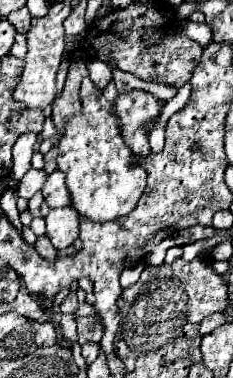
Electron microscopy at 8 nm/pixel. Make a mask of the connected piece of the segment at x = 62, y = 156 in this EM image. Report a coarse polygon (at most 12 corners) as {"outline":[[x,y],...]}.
{"outline":[[99,92],[67,124],[57,168],[95,222],[127,216],[147,174]]}

